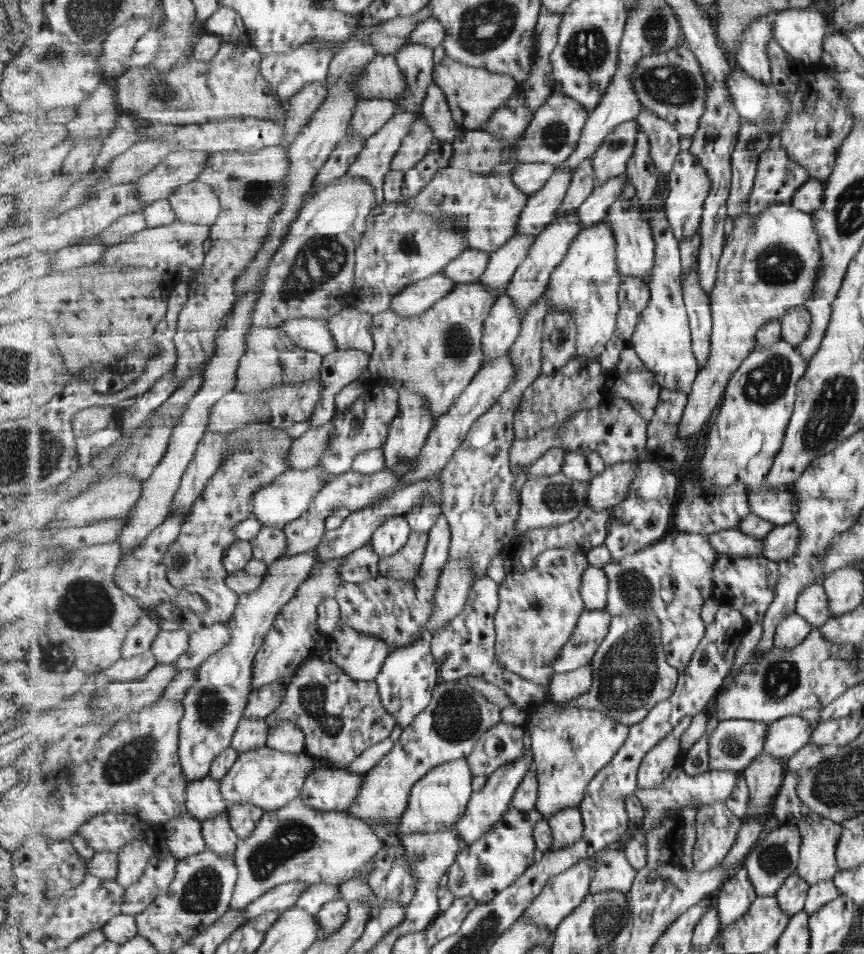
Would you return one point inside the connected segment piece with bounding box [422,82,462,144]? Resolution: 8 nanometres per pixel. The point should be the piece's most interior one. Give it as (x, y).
(436, 109)

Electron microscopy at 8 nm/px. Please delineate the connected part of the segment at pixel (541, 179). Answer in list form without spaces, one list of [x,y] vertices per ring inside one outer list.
[[[521,164],[513,171],[513,183],[524,194],[529,196],[540,192],[555,174],[556,166],[553,164]]]

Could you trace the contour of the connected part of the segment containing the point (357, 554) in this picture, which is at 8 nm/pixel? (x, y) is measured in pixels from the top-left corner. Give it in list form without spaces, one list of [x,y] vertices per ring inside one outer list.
[[[372,540],[369,541],[368,544],[344,558],[344,565],[340,570],[342,579],[353,584],[373,580],[379,576],[379,558],[373,548]]]

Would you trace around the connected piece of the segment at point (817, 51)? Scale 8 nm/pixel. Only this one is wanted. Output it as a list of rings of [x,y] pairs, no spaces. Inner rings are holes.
[[[815,8],[781,10],[773,15],[774,20],[774,43],[781,45],[791,56],[797,61],[803,62],[806,67],[816,68],[824,55],[824,42],[827,36],[827,20],[823,17],[821,12]]]

